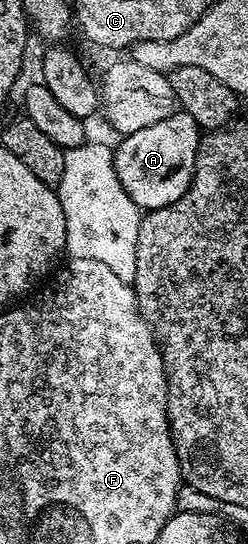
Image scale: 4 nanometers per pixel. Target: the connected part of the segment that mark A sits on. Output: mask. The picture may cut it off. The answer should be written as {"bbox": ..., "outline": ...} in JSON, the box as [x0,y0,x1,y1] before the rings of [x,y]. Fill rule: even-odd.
{"bbox":[113,111,202,210],"outline":[[[177,111],[162,123],[121,136],[113,152],[113,169],[118,182],[139,210],[161,209],[186,195],[194,175],[202,130],[190,114]]]}

